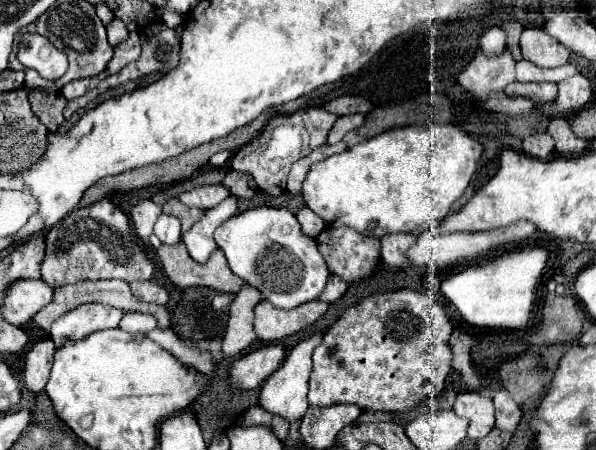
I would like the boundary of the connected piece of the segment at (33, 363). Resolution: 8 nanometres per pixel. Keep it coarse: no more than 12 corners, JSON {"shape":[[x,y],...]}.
{"shape":[[42,339],[26,353],[24,379],[32,393],[44,391],[54,343]]}

